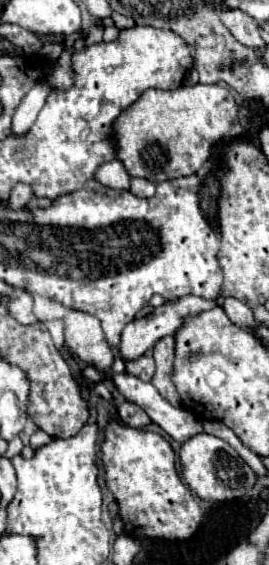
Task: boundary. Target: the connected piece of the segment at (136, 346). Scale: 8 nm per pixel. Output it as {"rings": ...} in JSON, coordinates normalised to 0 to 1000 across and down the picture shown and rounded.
{"rings":[[[684,524],[654,535],[617,535],[610,542],[580,545],[558,559],[483,570],[446,598],[446,630],[461,641],[513,637],[558,619],[595,598],[647,591],[691,559],[736,556],[751,549],[788,549],[810,542],[796,531],[758,531],[729,524]]]}

